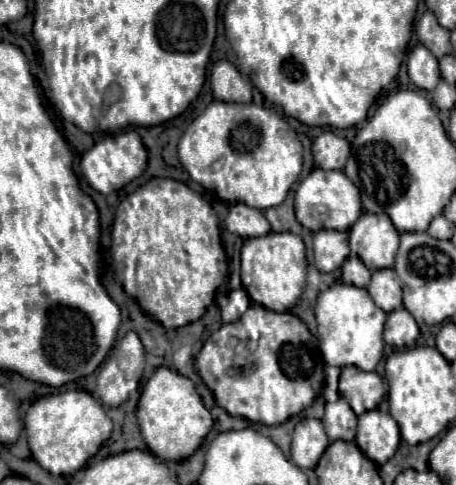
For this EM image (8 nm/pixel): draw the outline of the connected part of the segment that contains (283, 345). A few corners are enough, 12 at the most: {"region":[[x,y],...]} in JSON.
{"region":[[251,305],[195,369],[229,415],[279,425],[323,389],[307,325]]}

